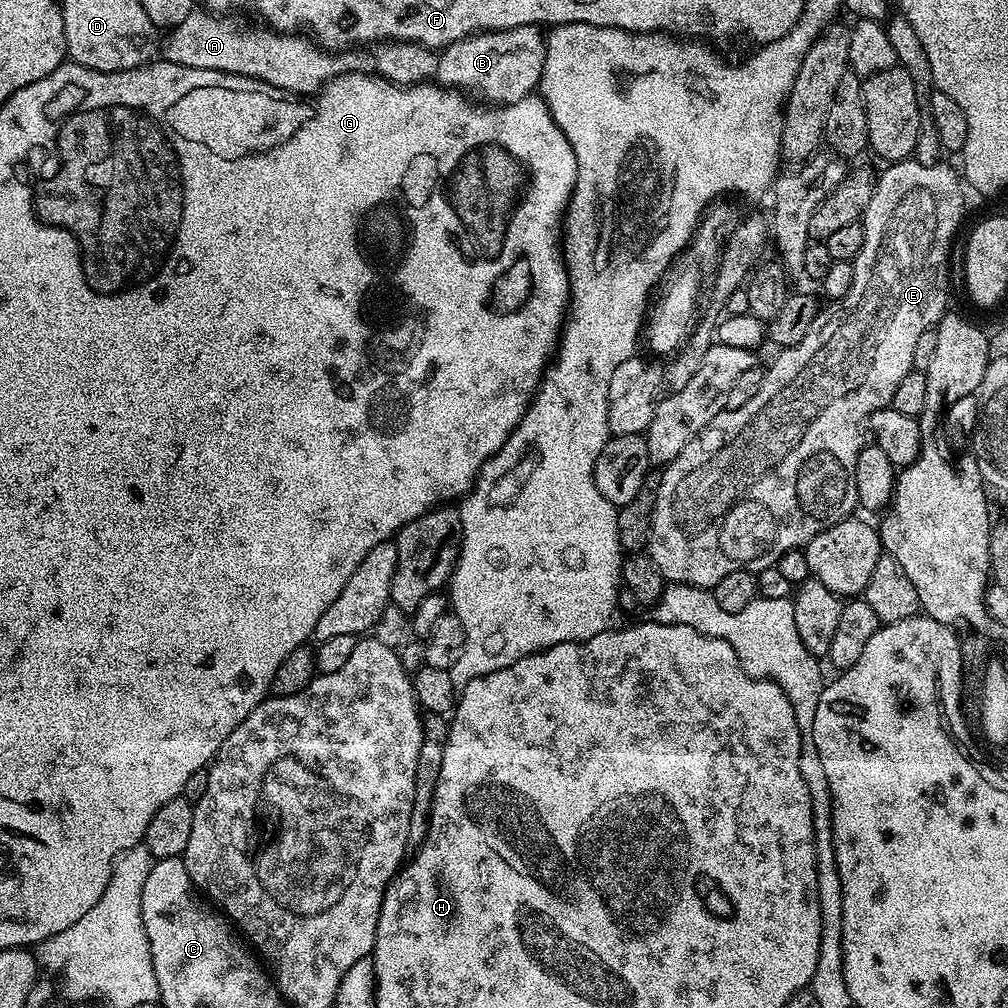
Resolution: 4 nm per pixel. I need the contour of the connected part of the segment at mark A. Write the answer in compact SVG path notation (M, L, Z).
M193 10L186 22L167 33L168 45L162 52L163 59L178 66L194 66L198 70L222 70L249 76L300 98L311 97L333 76L349 71L350 64L336 60L340 58L329 54L303 35L285 34L264 26L239 28L232 20L235 19L221 18L207 10Z

